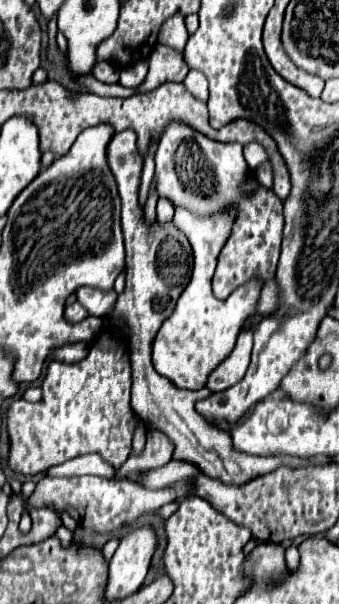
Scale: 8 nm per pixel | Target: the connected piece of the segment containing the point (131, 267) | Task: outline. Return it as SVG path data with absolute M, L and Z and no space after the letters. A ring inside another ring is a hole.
M121 131L113 135L109 143L109 167L117 179L121 195L121 225L123 225L125 251L127 251L125 291L119 295L111 319L125 319L131 329L131 339L128 342L131 362L131 409L141 417L141 421L147 427L163 431L175 443L173 459L189 461L205 475L229 485L247 483L249 479L275 471L285 463L309 461L293 455L253 457L237 451L233 447L231 435L217 431L217 427L213 427L195 411L195 401L205 399L209 395L209 389L199 389L199 391L179 389L169 379L157 375L151 363L153 335L159 331L161 323L171 315L179 295L189 283L193 271L193 251L187 237L173 225L173 221L163 225L159 221L153 221L151 225L145 223L145 215L137 199L141 185L143 157L137 151L137 135L133 135L133 131Z

